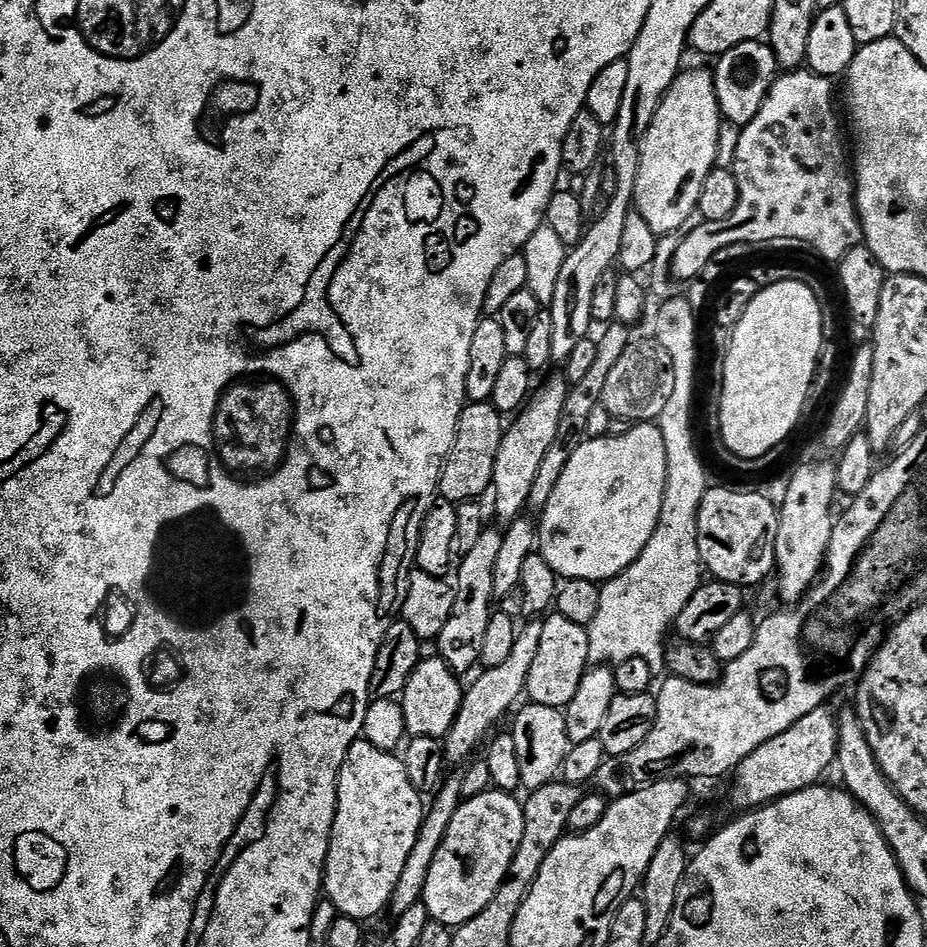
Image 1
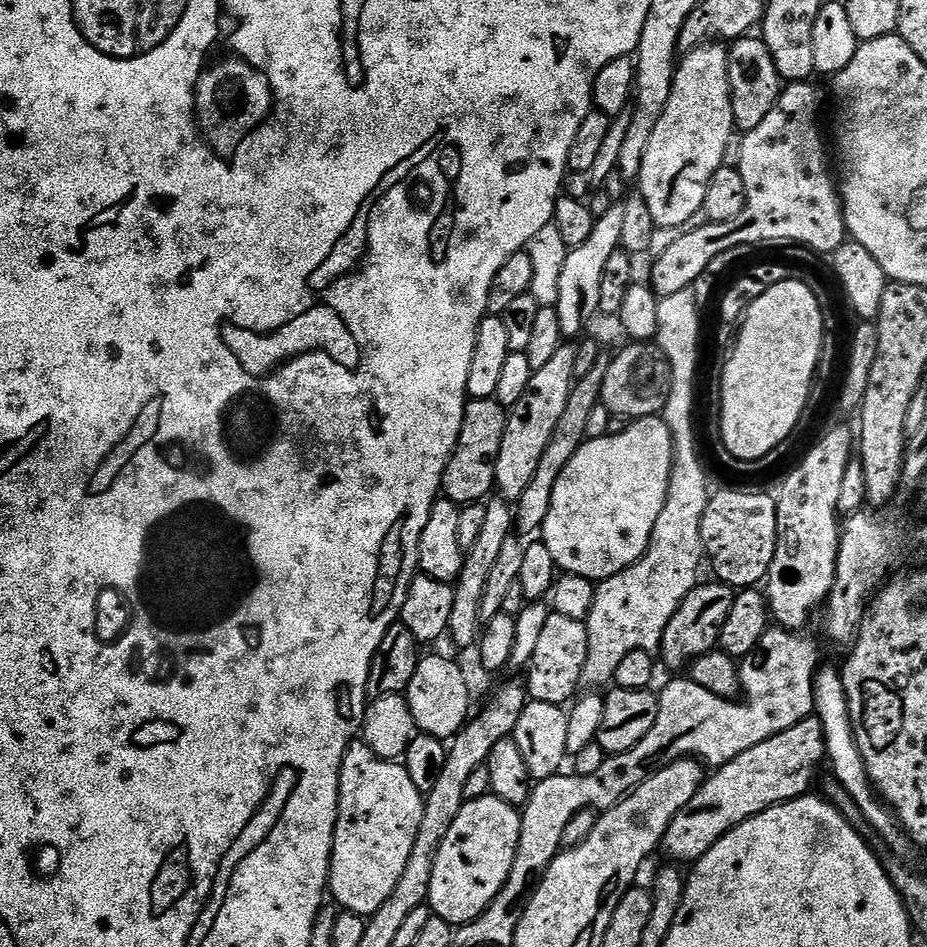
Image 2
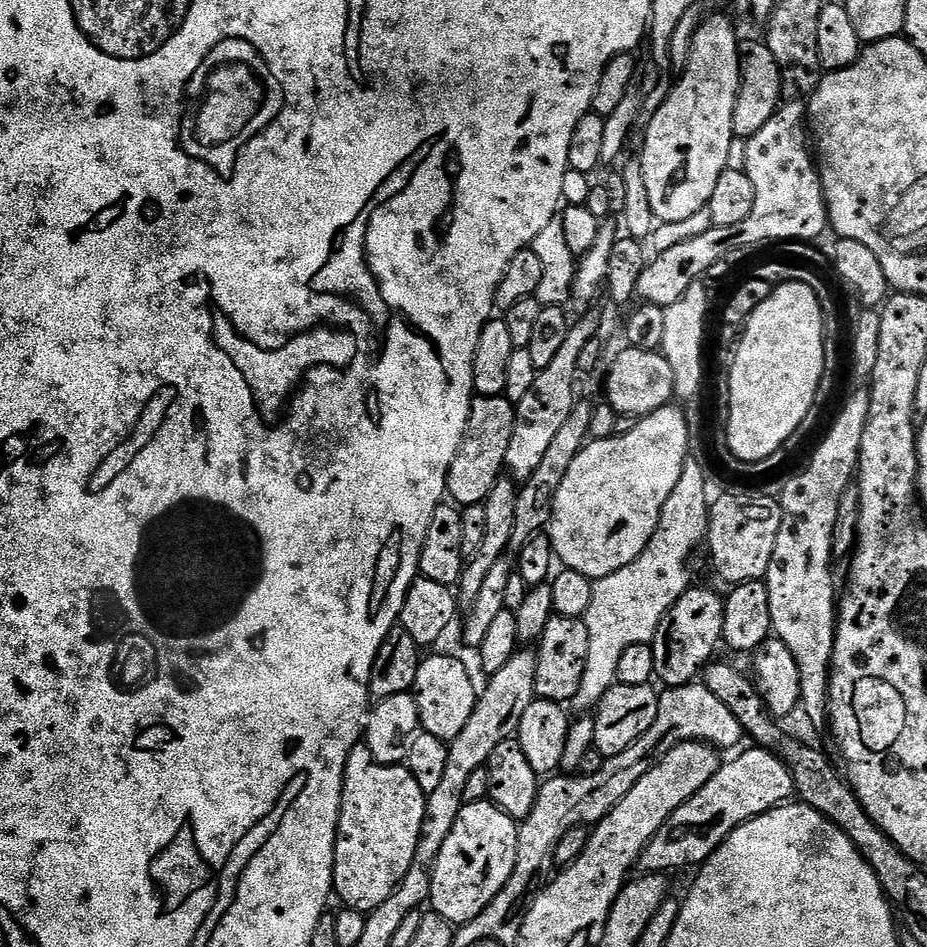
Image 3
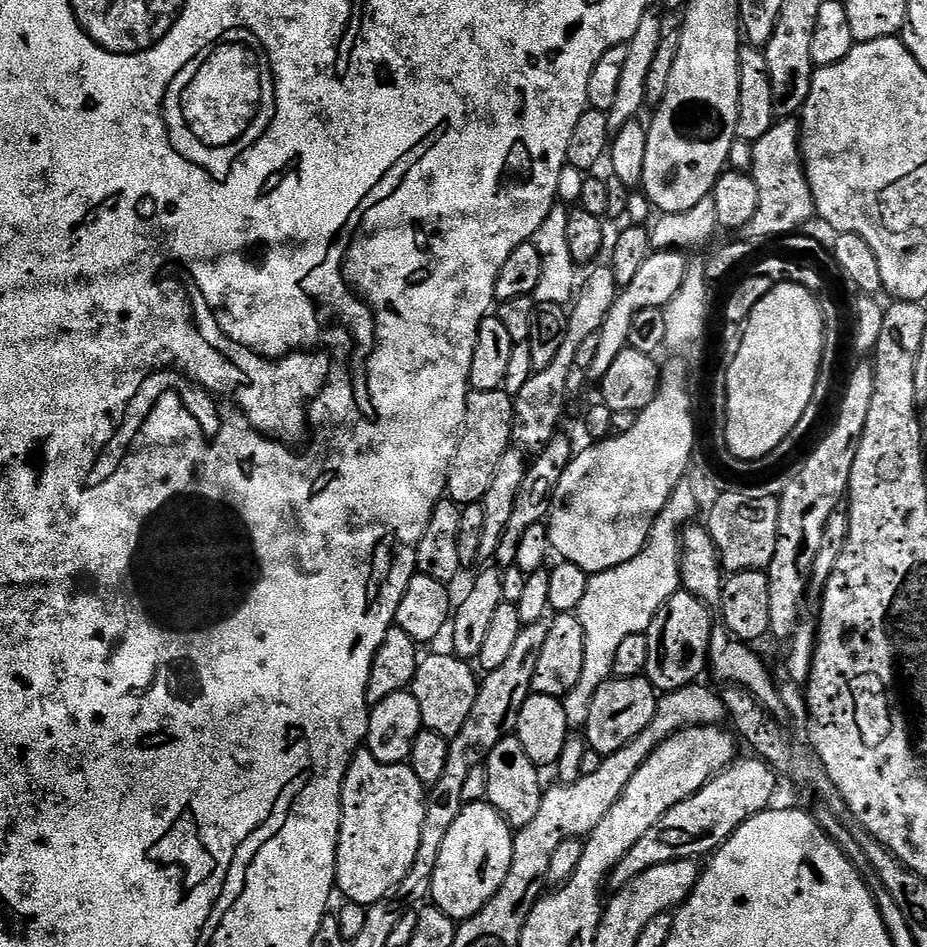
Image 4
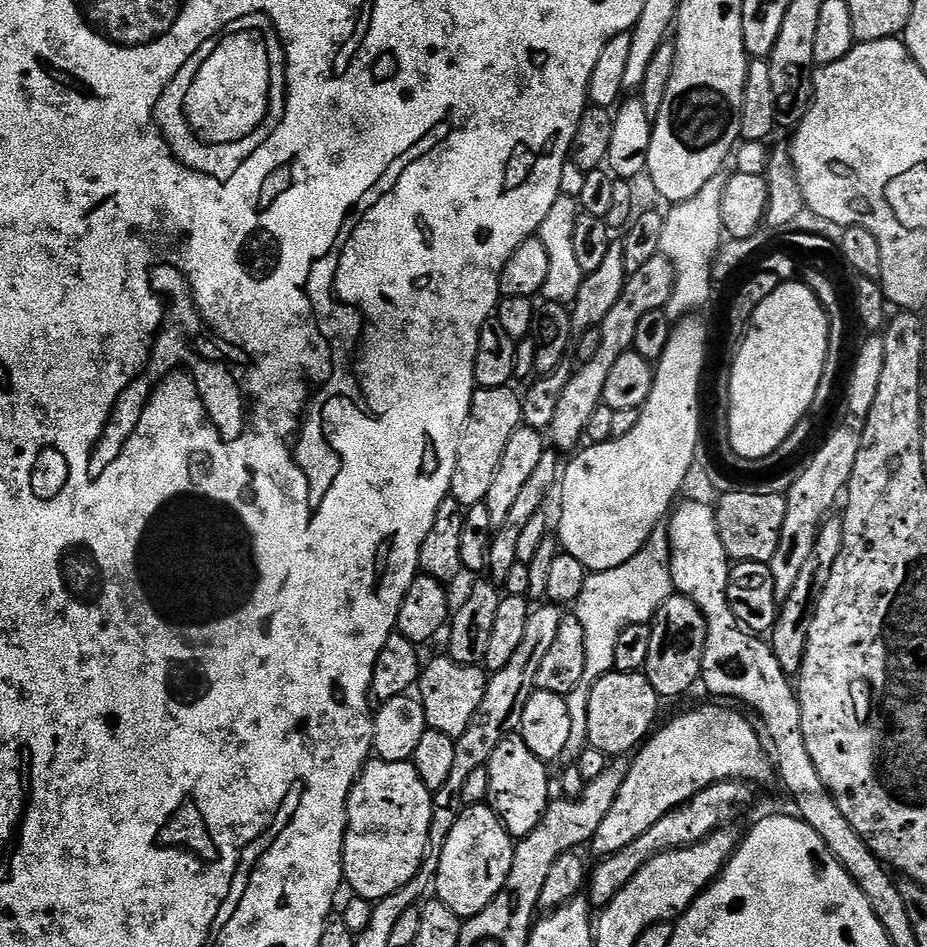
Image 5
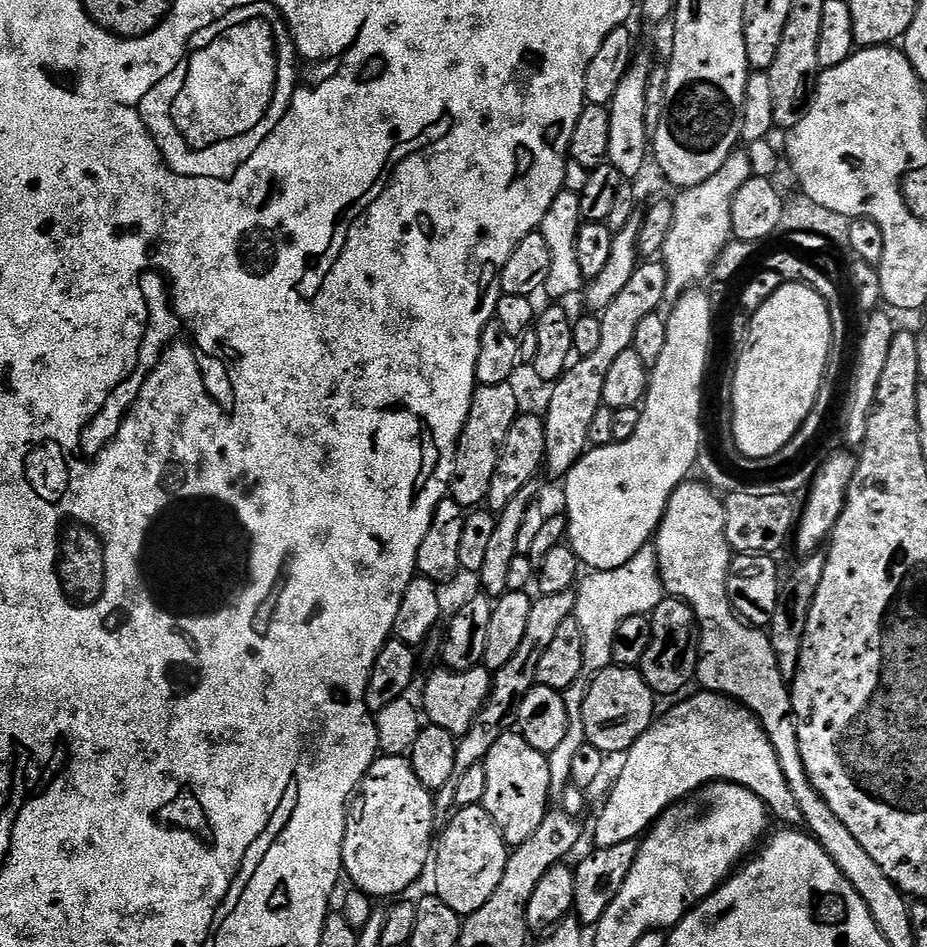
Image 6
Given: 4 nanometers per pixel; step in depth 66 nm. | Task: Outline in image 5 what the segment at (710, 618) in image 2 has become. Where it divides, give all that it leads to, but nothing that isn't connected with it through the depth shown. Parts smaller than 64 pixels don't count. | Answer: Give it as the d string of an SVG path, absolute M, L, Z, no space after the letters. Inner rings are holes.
M679 594L669 596L666 602L656 611L650 621L650 654L646 654L646 662L642 669L648 677L650 686L661 698L668 696L684 696L700 680L702 658L706 650L706 618L690 598Z

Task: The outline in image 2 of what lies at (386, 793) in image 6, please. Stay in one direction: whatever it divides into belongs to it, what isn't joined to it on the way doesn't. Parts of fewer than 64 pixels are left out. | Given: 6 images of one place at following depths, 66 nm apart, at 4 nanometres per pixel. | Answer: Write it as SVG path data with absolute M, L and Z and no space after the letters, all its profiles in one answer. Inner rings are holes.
M353 742L344 751L338 818L328 871L328 892L343 911L367 918L376 913L390 894L394 894L394 886L398 886L398 878L402 878L406 862L410 862L410 850L414 850L414 838L418 838L418 826L422 826L423 817L424 796L418 786L410 782L410 774L403 763L380 759L365 742Z

